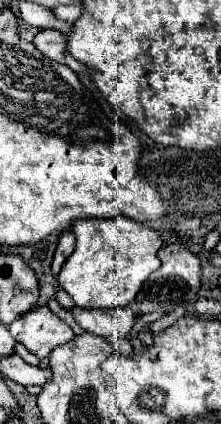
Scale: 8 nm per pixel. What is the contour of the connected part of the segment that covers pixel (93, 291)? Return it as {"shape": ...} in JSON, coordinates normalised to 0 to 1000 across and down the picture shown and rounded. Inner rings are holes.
{"shape":[[[588,512],[353,517],[335,554],[344,587],[262,644],[262,663],[353,724],[570,724],[606,710],[670,649],[724,630],[715,587],[742,573],[724,550]]]}

